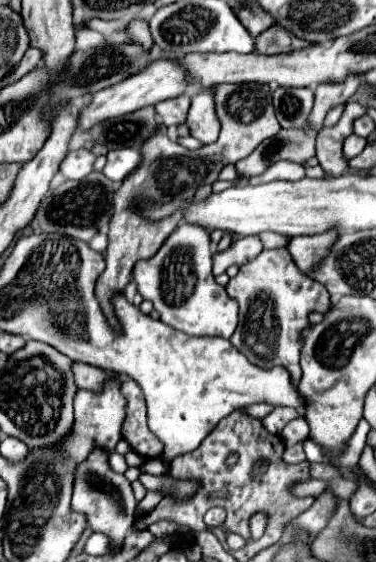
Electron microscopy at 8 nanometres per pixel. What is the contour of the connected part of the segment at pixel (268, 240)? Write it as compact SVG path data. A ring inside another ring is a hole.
M261 234L261 240L263 240L263 246L265 248L281 248L281 246L287 246L287 240L291 240L289 236L279 236L279 234Z

